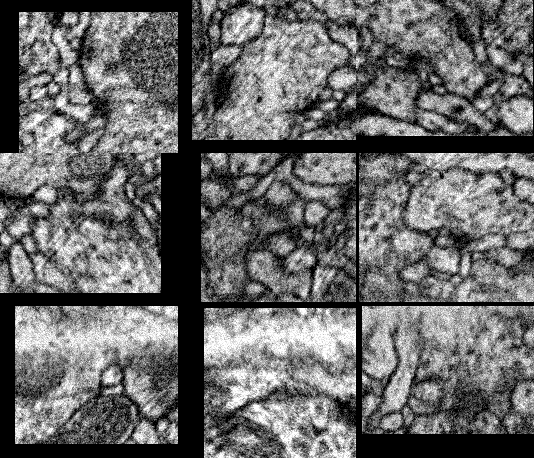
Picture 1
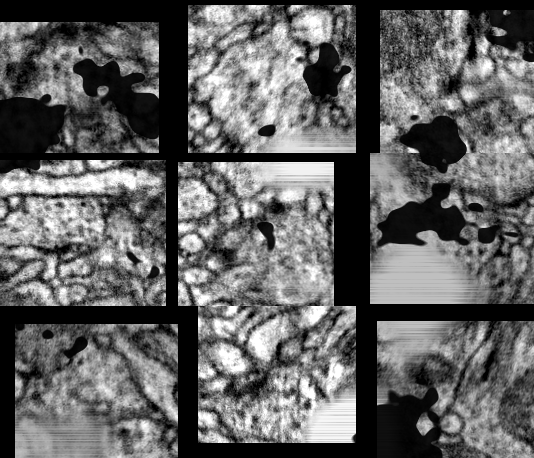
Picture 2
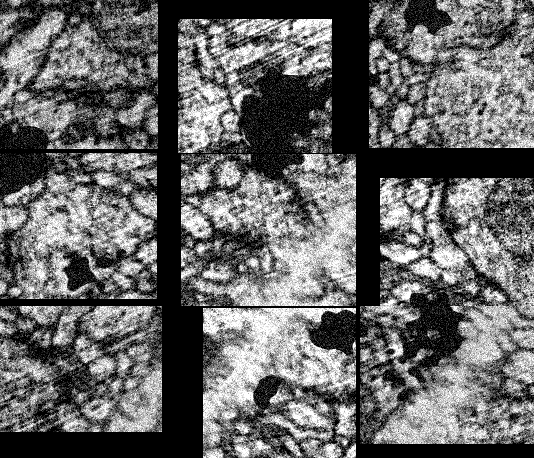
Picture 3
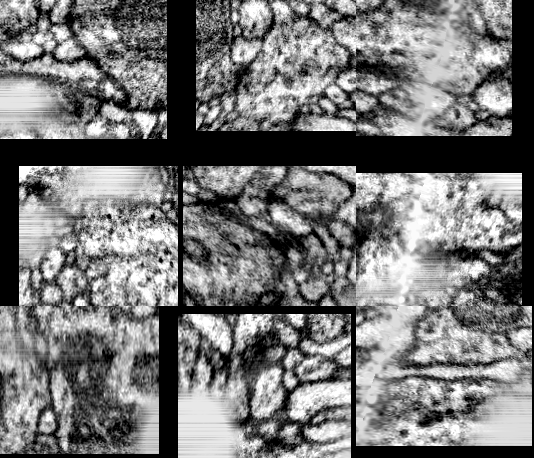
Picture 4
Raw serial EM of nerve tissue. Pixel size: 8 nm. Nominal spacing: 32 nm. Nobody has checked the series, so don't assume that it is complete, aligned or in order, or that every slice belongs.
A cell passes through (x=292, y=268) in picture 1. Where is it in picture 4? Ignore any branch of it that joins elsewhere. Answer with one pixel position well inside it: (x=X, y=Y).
(x=317, y=289)

